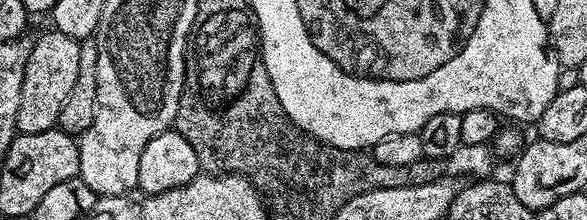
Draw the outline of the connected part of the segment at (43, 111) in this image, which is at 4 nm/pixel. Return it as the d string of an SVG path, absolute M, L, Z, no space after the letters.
M48 30L39 41L36 39L32 43L21 82L21 110L17 110L20 133L37 134L58 125L61 106L65 106L65 98L69 98L69 90L73 90L73 82L77 82L77 66L81 66L79 46L80 41L54 30Z

